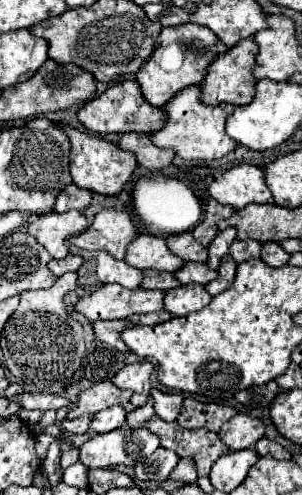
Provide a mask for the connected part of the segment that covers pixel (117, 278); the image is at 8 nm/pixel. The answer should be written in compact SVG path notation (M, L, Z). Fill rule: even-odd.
M105 251L97 257L97 277L101 283L119 283L127 289L137 289L143 281L143 273L139 269L131 267L127 261L117 261Z

